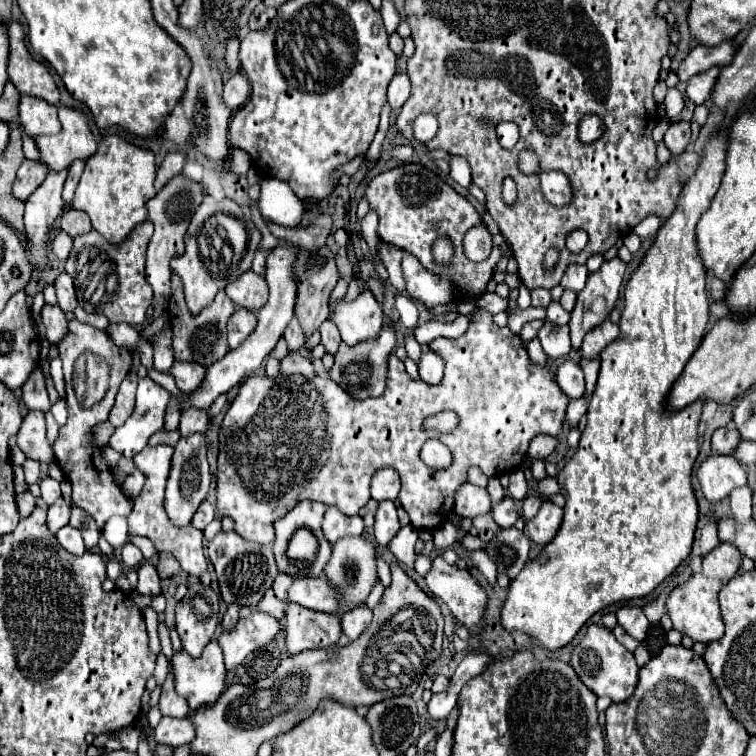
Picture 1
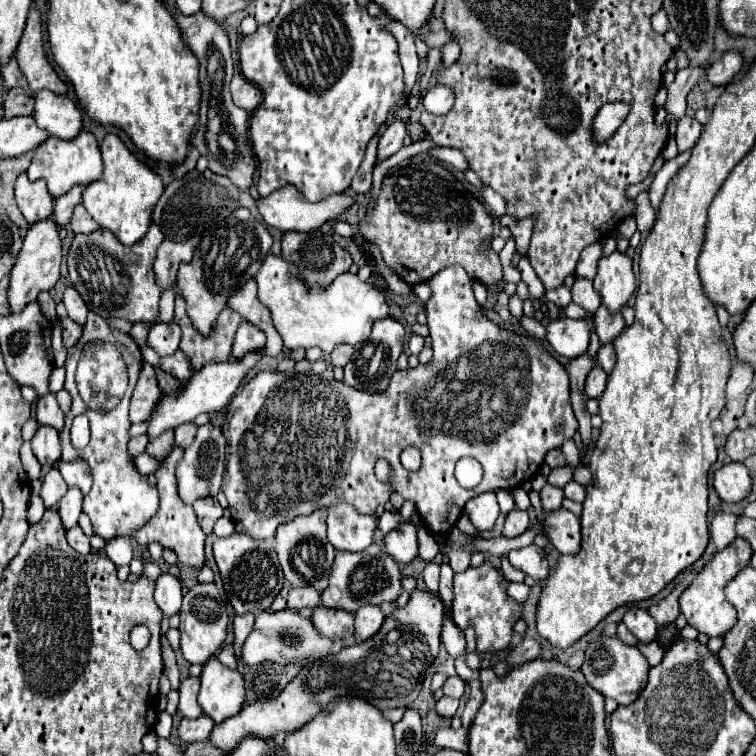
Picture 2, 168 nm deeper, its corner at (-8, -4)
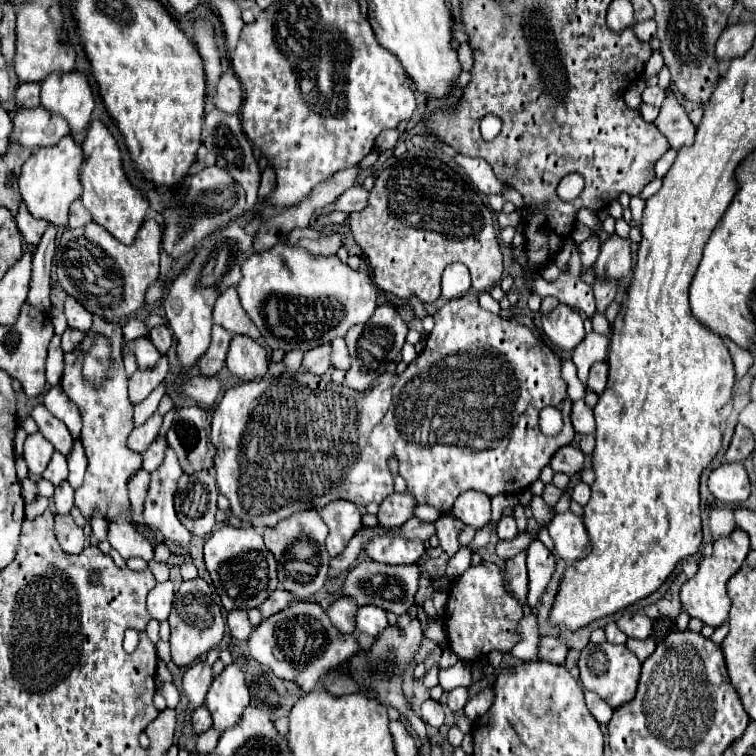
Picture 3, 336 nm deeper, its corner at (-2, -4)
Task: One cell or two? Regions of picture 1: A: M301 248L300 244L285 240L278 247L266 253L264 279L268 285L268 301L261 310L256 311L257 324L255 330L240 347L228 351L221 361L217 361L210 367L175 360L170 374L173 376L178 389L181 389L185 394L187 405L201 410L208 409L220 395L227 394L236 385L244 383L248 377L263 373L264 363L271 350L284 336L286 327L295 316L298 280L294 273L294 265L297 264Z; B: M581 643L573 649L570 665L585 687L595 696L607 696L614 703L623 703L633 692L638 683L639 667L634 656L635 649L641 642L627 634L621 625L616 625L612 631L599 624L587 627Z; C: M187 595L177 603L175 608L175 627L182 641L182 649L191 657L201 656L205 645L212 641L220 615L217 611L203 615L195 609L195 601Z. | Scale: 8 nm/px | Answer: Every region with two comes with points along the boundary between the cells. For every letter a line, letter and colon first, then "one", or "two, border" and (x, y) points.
A: two, border (206, 367), (200, 386), (186, 396)
B: two, border (612, 631), (613, 636), (628, 650), (633, 652)
C: one

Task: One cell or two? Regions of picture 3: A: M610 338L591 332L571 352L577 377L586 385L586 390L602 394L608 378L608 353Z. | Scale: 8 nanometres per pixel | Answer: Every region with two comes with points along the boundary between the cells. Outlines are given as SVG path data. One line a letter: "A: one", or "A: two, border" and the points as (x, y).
A: two, border (605, 361), (596, 362), (588, 370), (585, 384)

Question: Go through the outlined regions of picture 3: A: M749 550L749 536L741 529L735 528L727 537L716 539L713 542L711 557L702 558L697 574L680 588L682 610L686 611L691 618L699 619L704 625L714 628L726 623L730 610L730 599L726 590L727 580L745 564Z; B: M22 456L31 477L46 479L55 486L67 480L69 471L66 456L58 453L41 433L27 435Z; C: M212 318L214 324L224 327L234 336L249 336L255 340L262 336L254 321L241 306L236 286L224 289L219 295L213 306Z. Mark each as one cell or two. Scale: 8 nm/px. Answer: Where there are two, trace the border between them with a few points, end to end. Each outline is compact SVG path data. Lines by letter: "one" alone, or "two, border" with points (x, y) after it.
A: one
B: two, border (55, 449), (42, 473), (38, 476)
C: one

